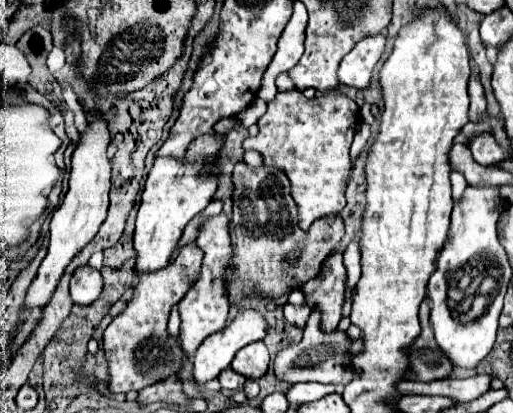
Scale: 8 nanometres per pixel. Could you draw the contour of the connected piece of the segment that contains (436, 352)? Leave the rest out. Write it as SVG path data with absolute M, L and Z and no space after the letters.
M429 298L421 302L419 322L421 322L421 334L417 336L417 340L413 340L413 344L407 350L409 368L405 370L405 378L421 382L447 378L453 366L433 338L433 330L429 324Z

